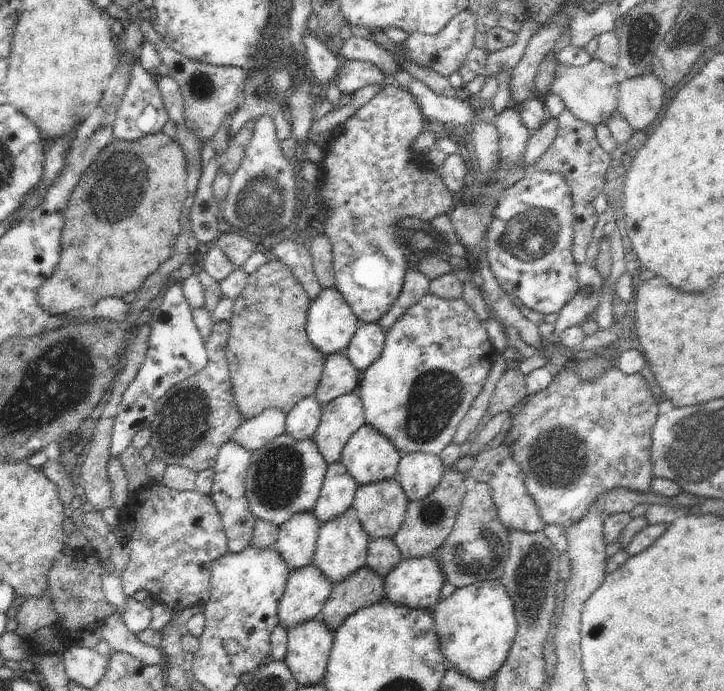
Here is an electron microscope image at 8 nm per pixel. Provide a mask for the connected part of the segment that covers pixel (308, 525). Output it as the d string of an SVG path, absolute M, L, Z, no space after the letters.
M309 511L295 514L279 528L273 546L291 574L312 564L320 527L316 515Z

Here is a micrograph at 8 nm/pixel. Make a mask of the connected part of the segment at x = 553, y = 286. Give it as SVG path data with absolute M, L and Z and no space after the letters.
M528 168L521 178L505 190L493 210L493 219L485 234L485 255L490 268L502 290L522 300L522 304L534 312L556 314L567 302L576 300L579 263L573 255L573 206L572 189L560 173L538 172Z

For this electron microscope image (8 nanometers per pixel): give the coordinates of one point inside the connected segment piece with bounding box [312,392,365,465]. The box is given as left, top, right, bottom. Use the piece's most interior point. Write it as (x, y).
(341, 418)

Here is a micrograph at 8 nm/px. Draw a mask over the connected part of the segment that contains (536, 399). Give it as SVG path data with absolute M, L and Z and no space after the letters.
M570 355L568 362L564 368L559 370L553 376L552 382L548 388L541 390L533 395L528 395L526 403L521 407L520 411L515 414L511 419L508 419L506 427L506 435L503 440L504 445L511 449L511 456L516 464L521 468L521 473L524 475L524 482L528 494L534 499L540 518L542 519L543 526L562 526L564 530L569 529L573 524L575 525L585 514L589 508L594 505L600 494L609 493L614 488L627 488L629 491L634 492L650 492L651 482L653 481L653 462L652 462L652 433L655 422L657 421L657 412L659 405L657 400L654 399L650 385L640 373L624 374L616 362L607 368L607 371L600 375L597 379L589 381L588 379L581 378L581 374L577 369L577 362L581 356Z

